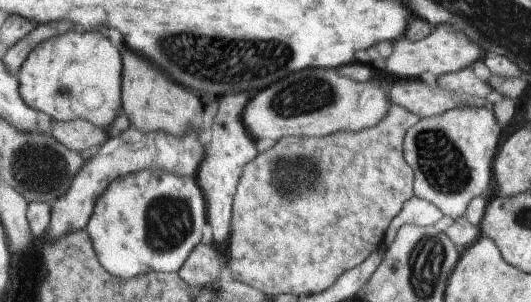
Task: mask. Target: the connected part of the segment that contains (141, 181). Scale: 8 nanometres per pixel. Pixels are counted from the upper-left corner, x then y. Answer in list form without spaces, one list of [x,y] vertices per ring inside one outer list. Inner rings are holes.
[[[140,170],[139,172],[132,172],[128,176],[116,178],[116,181],[113,181],[108,186],[108,189],[104,190],[104,193],[98,198],[98,202],[96,202],[96,207],[91,221],[87,226],[87,230],[90,238],[92,238],[92,244],[95,246],[95,252],[99,256],[99,262],[104,266],[105,270],[108,270],[108,273],[124,280],[130,280],[152,272],[173,274],[179,273],[183,269],[184,264],[191,257],[192,252],[202,243],[202,232],[204,232],[206,224],[209,224],[208,216],[206,216],[206,208],[208,206],[206,206],[206,198],[204,198],[205,193],[202,194],[202,190],[196,184],[196,180],[196,176],[179,176],[166,170]]]

